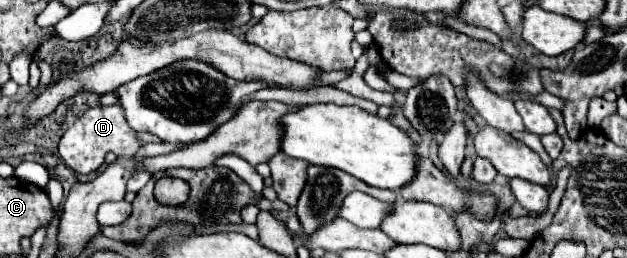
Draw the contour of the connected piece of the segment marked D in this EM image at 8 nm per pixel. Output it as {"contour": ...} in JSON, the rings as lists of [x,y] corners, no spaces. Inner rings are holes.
{"contour":[[[108,105],[108,107],[92,107],[86,111],[60,139],[58,153],[60,159],[76,173],[92,173],[96,171],[102,163],[108,151],[116,155],[134,155],[142,147],[136,131],[128,127],[128,121],[124,119],[124,109],[120,105]]]}

